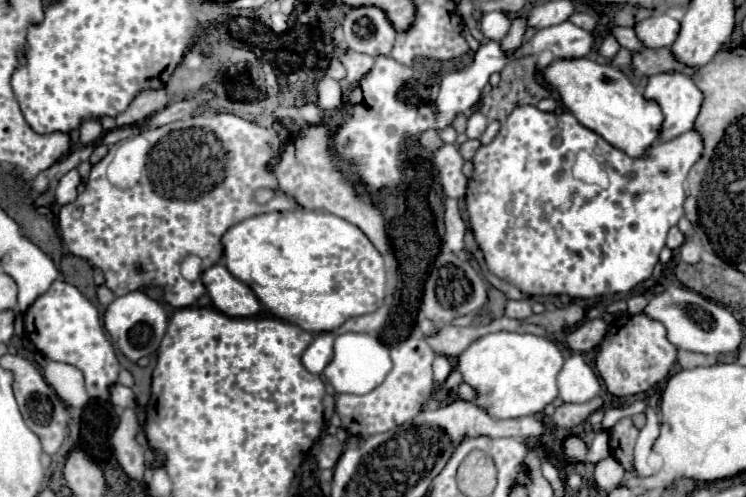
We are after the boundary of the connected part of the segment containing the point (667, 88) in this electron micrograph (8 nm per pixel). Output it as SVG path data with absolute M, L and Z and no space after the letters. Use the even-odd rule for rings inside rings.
M672 71L672 73L652 75L644 89L644 99L656 101L660 105L660 109L664 113L664 121L660 127L658 141L670 141L694 127L694 121L696 121L696 115L700 113L700 103L704 97L702 97L702 91L692 83L692 79L688 79L688 75Z

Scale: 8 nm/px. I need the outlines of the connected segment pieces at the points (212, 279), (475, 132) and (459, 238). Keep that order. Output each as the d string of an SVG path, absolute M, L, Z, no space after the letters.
M222 263L202 273L202 283L218 311L230 317L248 317L260 313L260 303L252 289L236 279Z
M474 111L474 113L468 117L468 127L466 127L468 139L480 139L480 135L484 133L486 127L488 127L488 119L486 119L480 111Z
M446 197L444 201L444 221L446 221L446 237L444 237L444 247L448 247L454 253L460 253L464 249L464 221L458 211L456 199Z

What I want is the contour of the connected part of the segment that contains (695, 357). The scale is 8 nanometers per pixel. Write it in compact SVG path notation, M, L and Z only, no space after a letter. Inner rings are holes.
M678 351L678 363L682 369L692 369L700 365L716 365L718 359L714 355L702 355L702 353L692 353L692 351Z

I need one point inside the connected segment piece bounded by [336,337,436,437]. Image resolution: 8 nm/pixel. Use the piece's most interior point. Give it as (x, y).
(408, 386)

